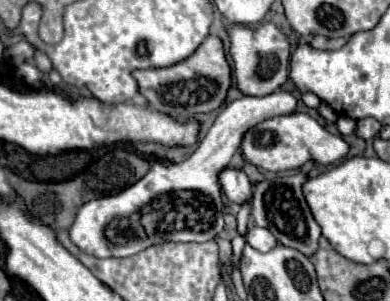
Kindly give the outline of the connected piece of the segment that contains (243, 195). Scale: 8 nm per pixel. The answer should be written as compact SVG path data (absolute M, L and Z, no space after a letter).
M223 169L219 173L219 183L227 195L229 201L243 205L253 201L253 185L249 183L247 175L239 169Z

